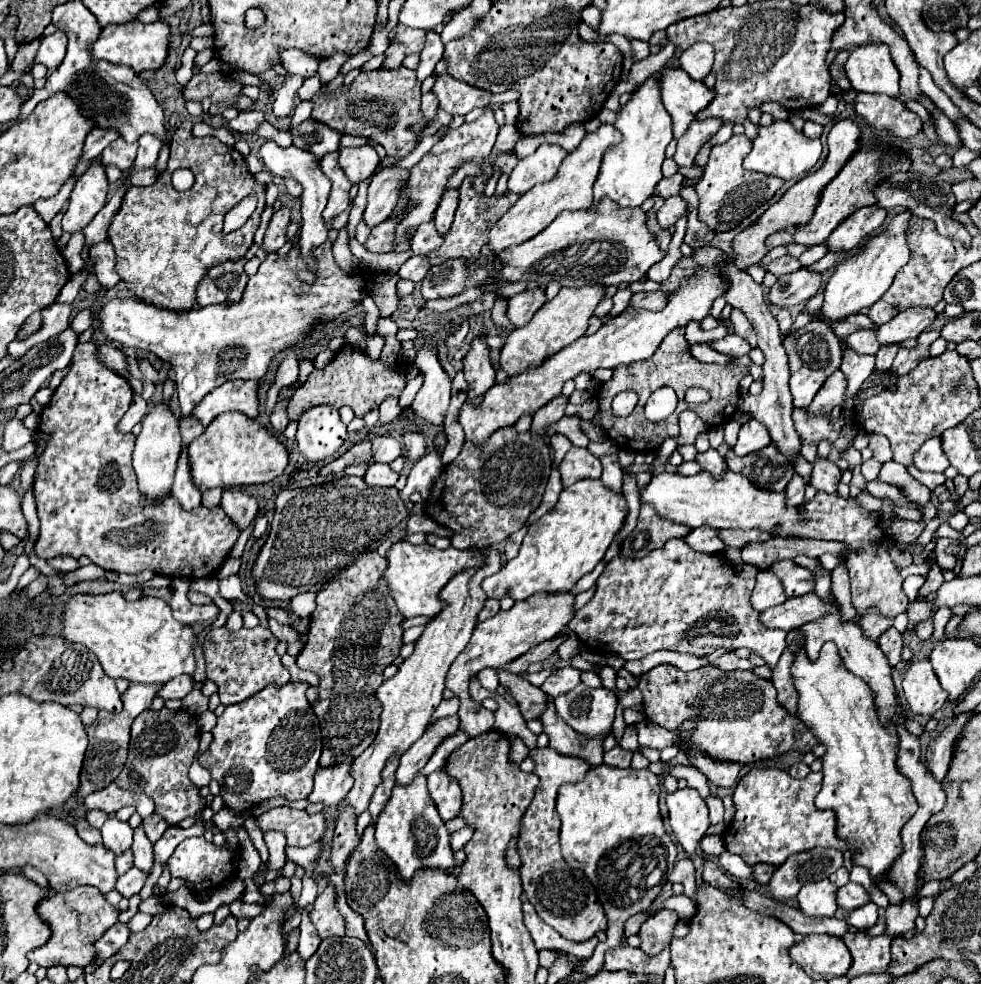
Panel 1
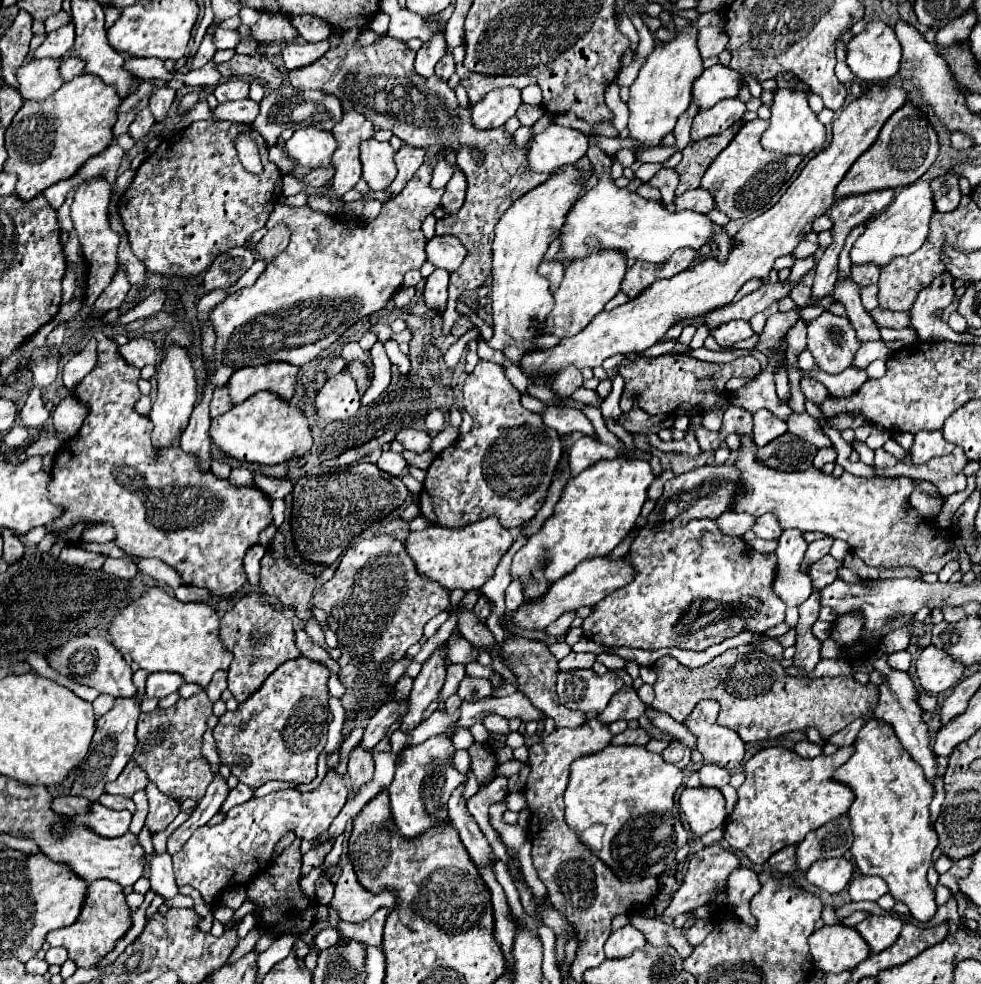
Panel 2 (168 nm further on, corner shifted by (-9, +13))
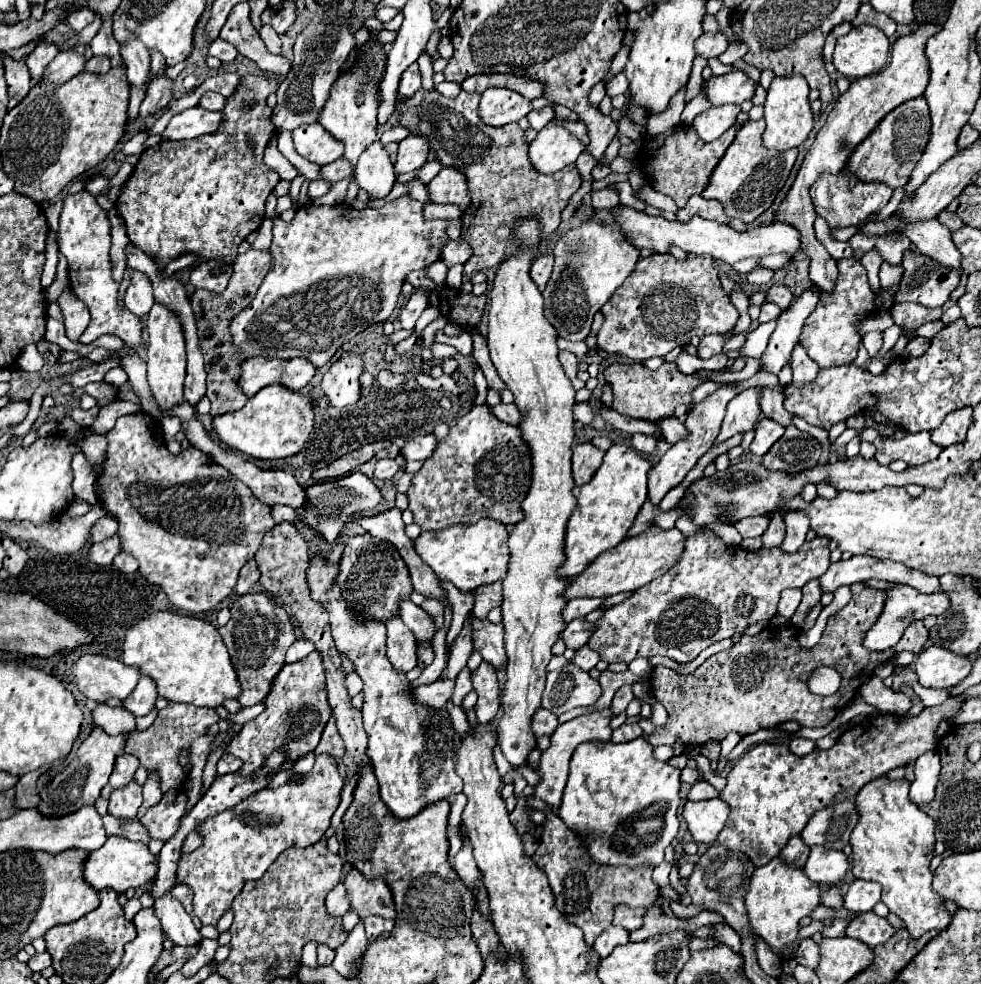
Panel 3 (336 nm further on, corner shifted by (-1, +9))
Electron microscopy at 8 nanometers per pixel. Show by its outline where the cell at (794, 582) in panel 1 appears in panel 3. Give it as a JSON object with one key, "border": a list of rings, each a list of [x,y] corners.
{"border":[[[851,557],[849,561],[831,563],[827,573],[819,577],[821,591],[835,591],[839,585],[851,585],[857,581],[869,579],[885,579],[903,585],[911,585],[921,593],[935,593],[939,589],[939,579],[935,575],[923,575],[919,571],[911,571],[895,561],[879,561],[871,557]]]}

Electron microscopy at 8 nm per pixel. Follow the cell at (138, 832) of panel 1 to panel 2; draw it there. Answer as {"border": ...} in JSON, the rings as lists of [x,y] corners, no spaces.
{"border":[[[169,853],[151,857],[151,861],[149,861],[149,881],[151,881],[151,889],[157,895],[161,895],[165,901],[179,893]]]}

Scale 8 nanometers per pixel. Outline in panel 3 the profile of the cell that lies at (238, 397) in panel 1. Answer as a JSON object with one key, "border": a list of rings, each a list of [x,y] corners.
{"border":[[[255,357],[241,365],[239,387],[247,397],[253,397],[259,389],[279,383],[291,391],[301,391],[313,377],[315,367],[307,359],[267,359]]]}

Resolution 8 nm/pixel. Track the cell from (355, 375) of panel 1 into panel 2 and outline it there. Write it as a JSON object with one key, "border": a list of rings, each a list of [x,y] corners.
{"border":[[[351,361],[351,363],[349,363],[349,373],[351,373],[351,375],[353,375],[353,379],[357,381],[359,391],[363,391],[363,389],[367,389],[367,387],[369,387],[367,367],[365,367],[365,365],[361,365],[359,361]]]}

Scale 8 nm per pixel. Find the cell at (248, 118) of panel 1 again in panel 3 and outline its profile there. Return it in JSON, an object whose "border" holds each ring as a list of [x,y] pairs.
{"border":[[[191,107],[183,113],[177,113],[167,129],[163,139],[193,139],[205,133],[215,133],[223,121],[223,111],[209,111],[203,107]]]}

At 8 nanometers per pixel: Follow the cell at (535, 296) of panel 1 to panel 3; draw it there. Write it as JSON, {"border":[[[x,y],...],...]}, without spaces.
{"border":[[[545,253],[545,255],[539,255],[531,265],[531,279],[537,283],[539,291],[545,291],[545,285],[551,279],[553,261],[555,261],[555,257],[551,253]]]}

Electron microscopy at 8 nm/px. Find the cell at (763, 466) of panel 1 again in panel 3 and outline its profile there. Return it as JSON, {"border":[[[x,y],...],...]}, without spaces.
{"border":[[[787,427],[785,435],[763,455],[761,463],[771,471],[801,473],[819,463],[821,445],[805,431]]]}

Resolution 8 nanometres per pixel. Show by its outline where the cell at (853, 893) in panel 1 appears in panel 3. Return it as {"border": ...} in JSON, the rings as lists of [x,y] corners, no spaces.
{"border":[[[855,879],[849,885],[849,889],[847,889],[845,897],[843,897],[843,905],[849,911],[865,913],[865,911],[873,909],[873,905],[879,901],[879,897],[881,897],[881,887],[877,883]]]}

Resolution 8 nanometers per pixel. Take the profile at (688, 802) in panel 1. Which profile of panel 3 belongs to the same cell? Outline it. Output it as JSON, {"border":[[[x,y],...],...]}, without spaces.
{"border":[[[723,799],[685,801],[683,819],[689,825],[689,833],[697,843],[713,843],[723,829],[729,815],[729,807]]]}

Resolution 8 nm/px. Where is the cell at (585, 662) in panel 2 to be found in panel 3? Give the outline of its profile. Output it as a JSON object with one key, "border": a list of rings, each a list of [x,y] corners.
{"border":[[[585,645],[585,647],[581,647],[581,649],[575,651],[575,657],[573,657],[571,663],[577,665],[577,667],[581,667],[583,671],[589,671],[589,669],[593,669],[597,665],[597,661],[599,661],[599,653],[593,651],[593,649],[589,649]]]}

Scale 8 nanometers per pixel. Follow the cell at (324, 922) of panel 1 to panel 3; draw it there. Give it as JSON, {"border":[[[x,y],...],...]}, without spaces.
{"border":[[[351,869],[343,883],[347,889],[351,911],[355,911],[361,919],[365,919],[367,915],[379,915],[389,919],[395,917],[393,897],[389,887],[383,883],[383,879],[367,881],[359,871]]]}

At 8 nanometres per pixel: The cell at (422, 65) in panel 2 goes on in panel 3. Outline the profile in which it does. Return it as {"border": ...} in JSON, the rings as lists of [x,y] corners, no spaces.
{"border":[[[413,63],[411,67],[407,67],[407,71],[405,71],[403,77],[401,77],[399,93],[405,95],[405,97],[411,97],[417,89],[421,89],[421,73],[419,73],[417,63]]]}

